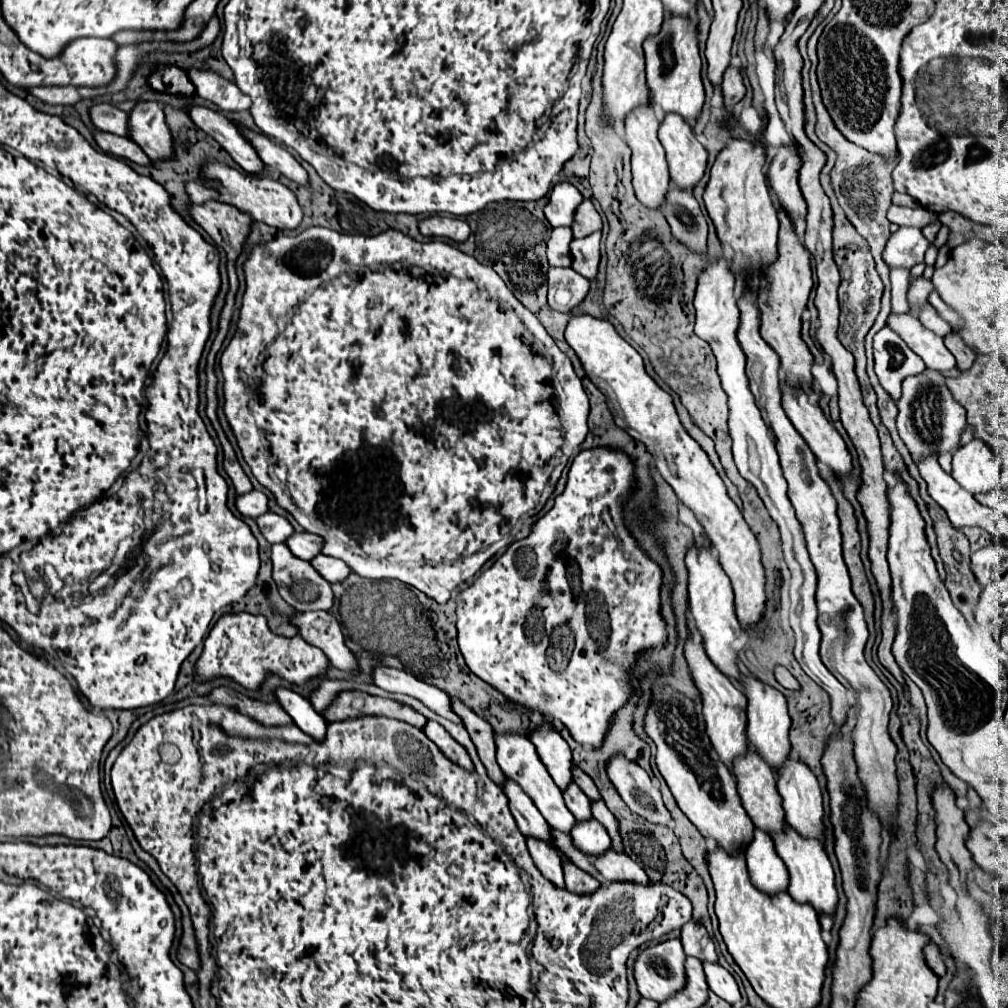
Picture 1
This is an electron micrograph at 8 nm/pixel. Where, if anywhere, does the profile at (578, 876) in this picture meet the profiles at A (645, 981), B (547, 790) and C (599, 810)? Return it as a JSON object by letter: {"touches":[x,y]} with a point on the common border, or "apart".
{"A":"apart","B":"apart","C":"apart"}

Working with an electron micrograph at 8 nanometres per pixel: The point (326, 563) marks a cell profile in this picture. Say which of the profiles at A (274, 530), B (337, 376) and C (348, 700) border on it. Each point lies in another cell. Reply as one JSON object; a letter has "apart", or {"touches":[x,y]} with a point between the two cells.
{"A":"apart","B":{"touches":[339,559]},"C":"apart"}

